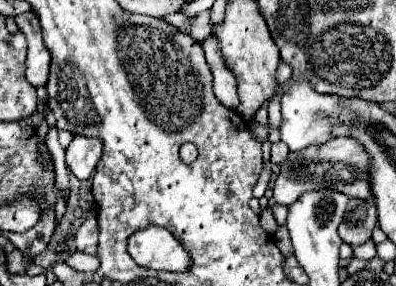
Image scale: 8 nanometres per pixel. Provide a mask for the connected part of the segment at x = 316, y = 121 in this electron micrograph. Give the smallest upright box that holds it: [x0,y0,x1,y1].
[282,81,342,151]

